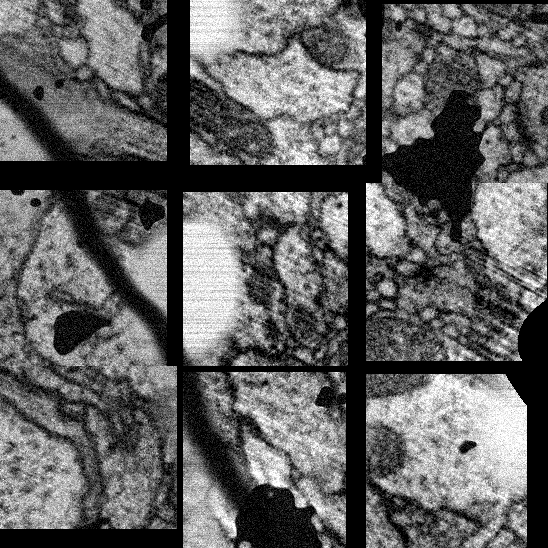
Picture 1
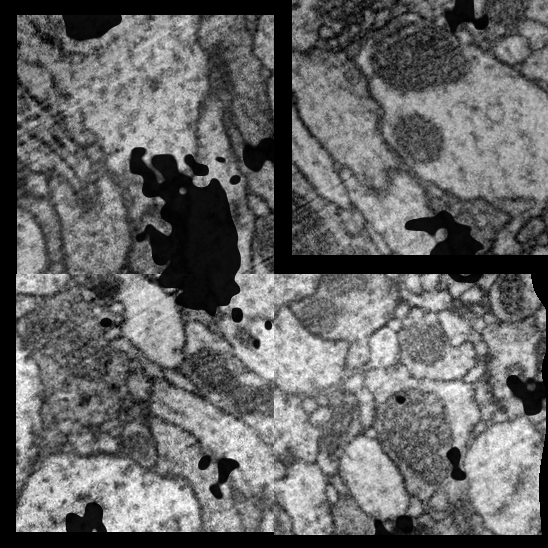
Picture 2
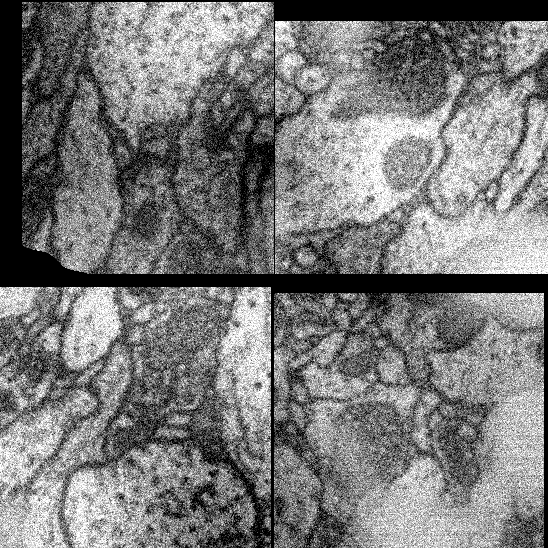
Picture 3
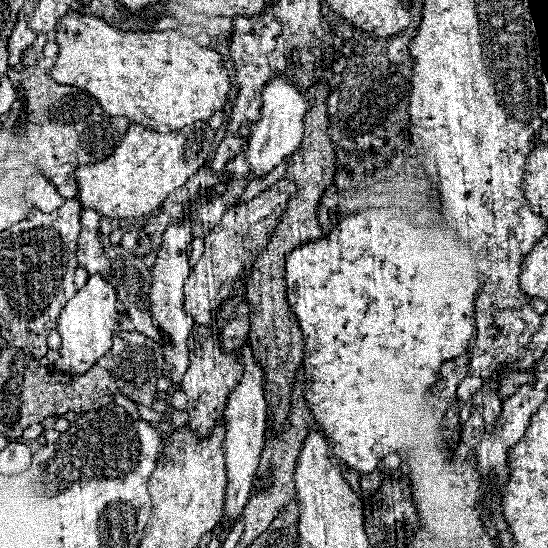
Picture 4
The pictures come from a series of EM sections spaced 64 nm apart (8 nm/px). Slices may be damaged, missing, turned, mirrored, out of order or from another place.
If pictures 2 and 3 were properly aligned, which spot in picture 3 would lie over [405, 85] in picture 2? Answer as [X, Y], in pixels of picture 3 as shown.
[419, 106]

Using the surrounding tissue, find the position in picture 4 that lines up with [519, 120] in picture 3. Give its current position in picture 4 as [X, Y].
[221, 461]

